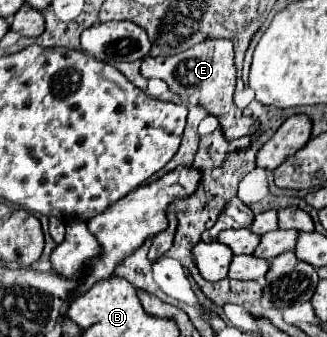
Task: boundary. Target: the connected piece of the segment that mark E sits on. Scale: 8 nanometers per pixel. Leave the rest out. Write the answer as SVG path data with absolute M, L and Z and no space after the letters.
M211 39L203 41L183 53L177 53L173 57L145 57L141 63L141 75L145 79L161 79L169 85L169 89L181 97L189 97L193 93L201 93L199 103L207 109L207 113L215 115L219 119L221 131L227 141L253 135L259 127L259 123L247 115L243 115L241 109L233 105L233 89L235 89L235 65L233 65L233 43L229 39Z

